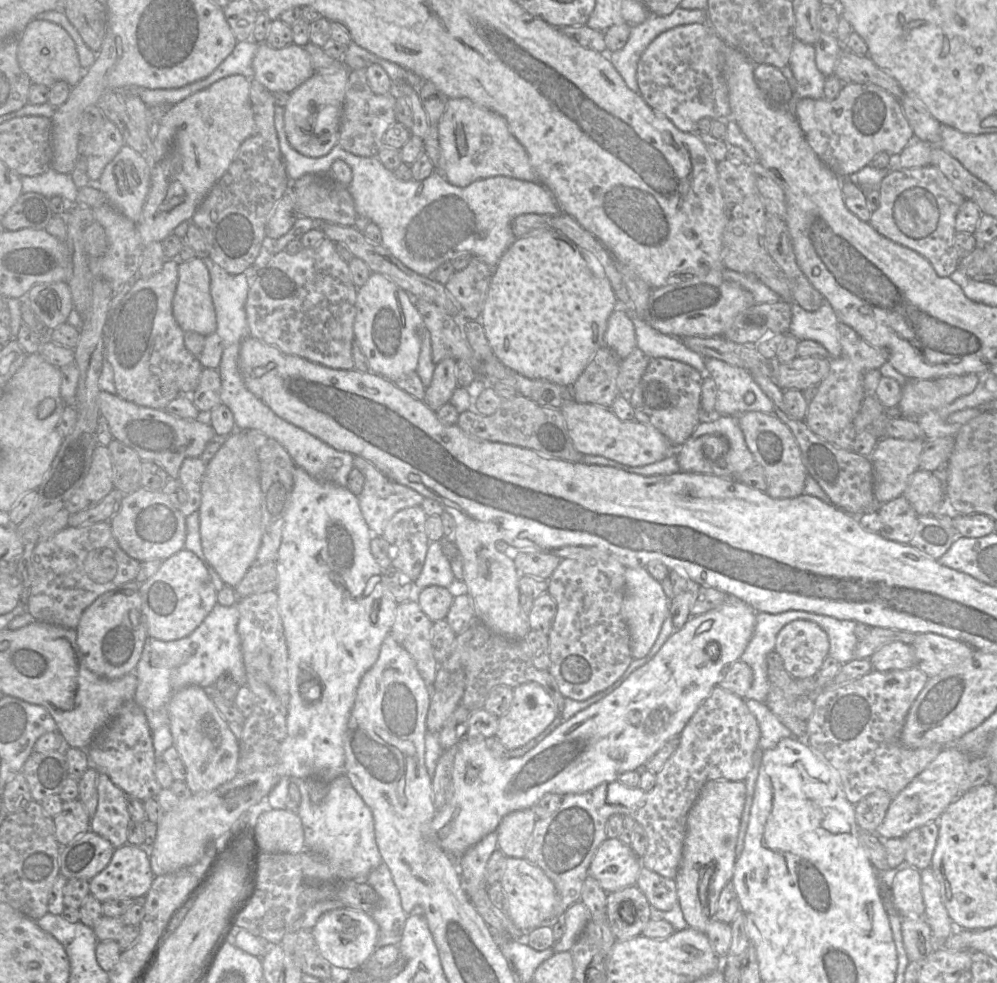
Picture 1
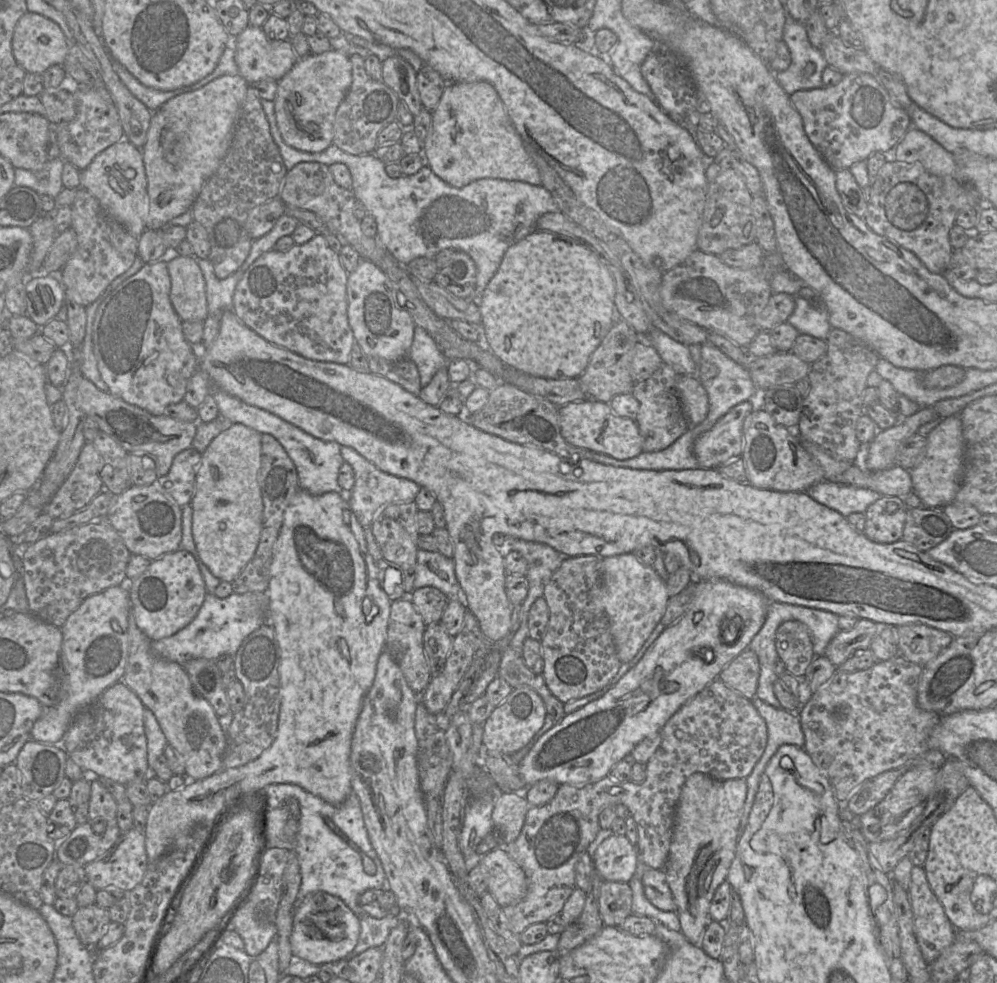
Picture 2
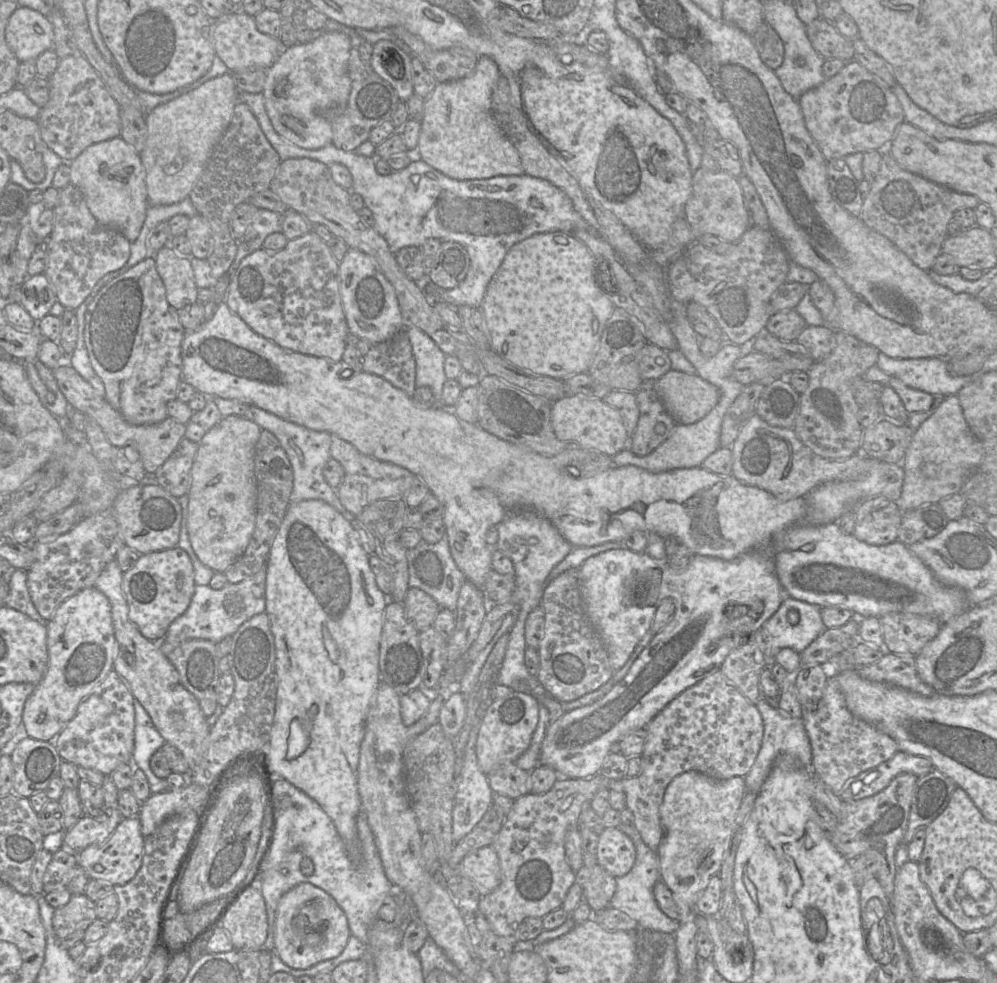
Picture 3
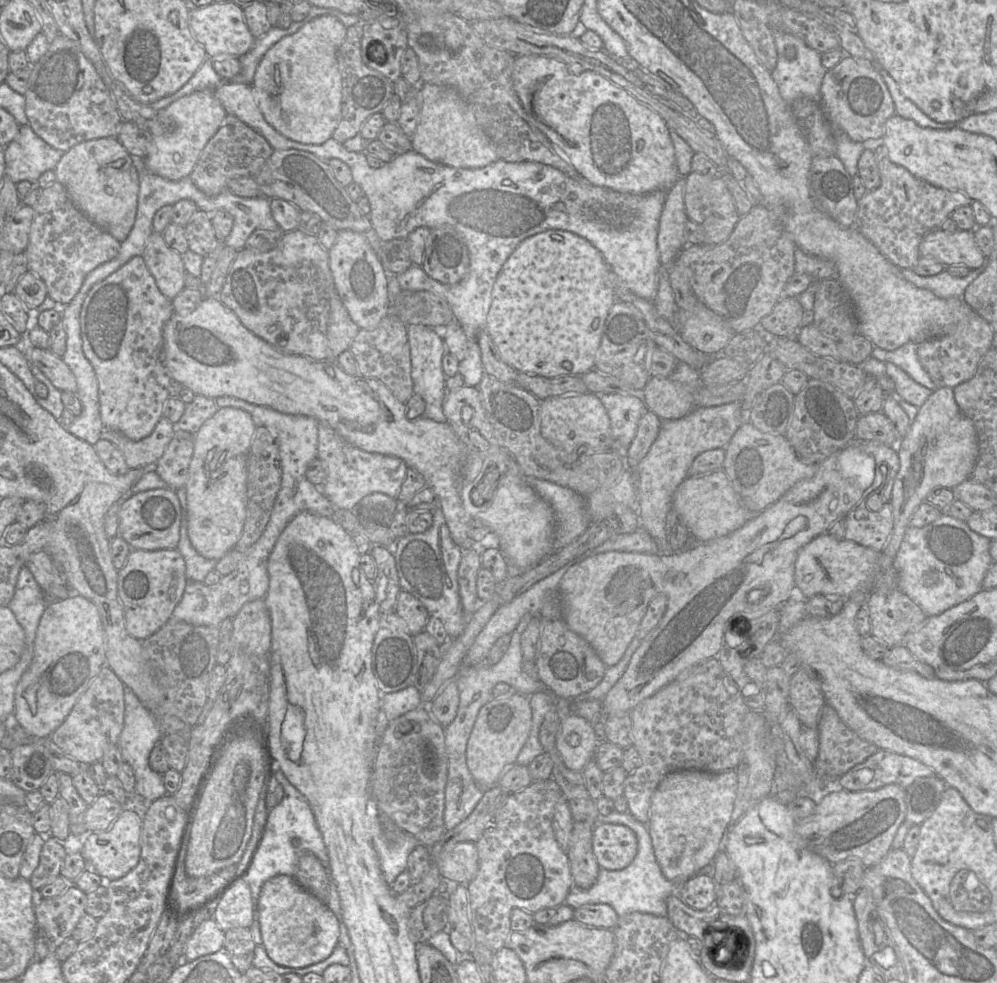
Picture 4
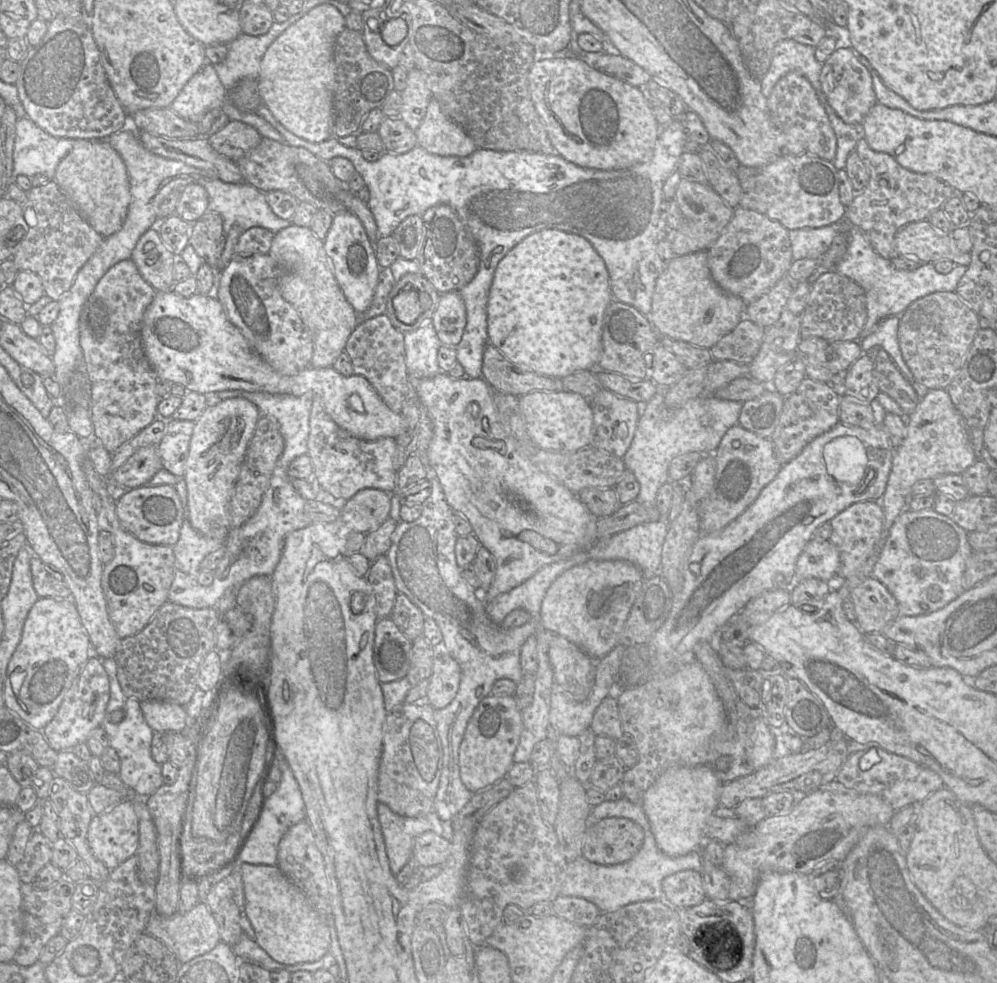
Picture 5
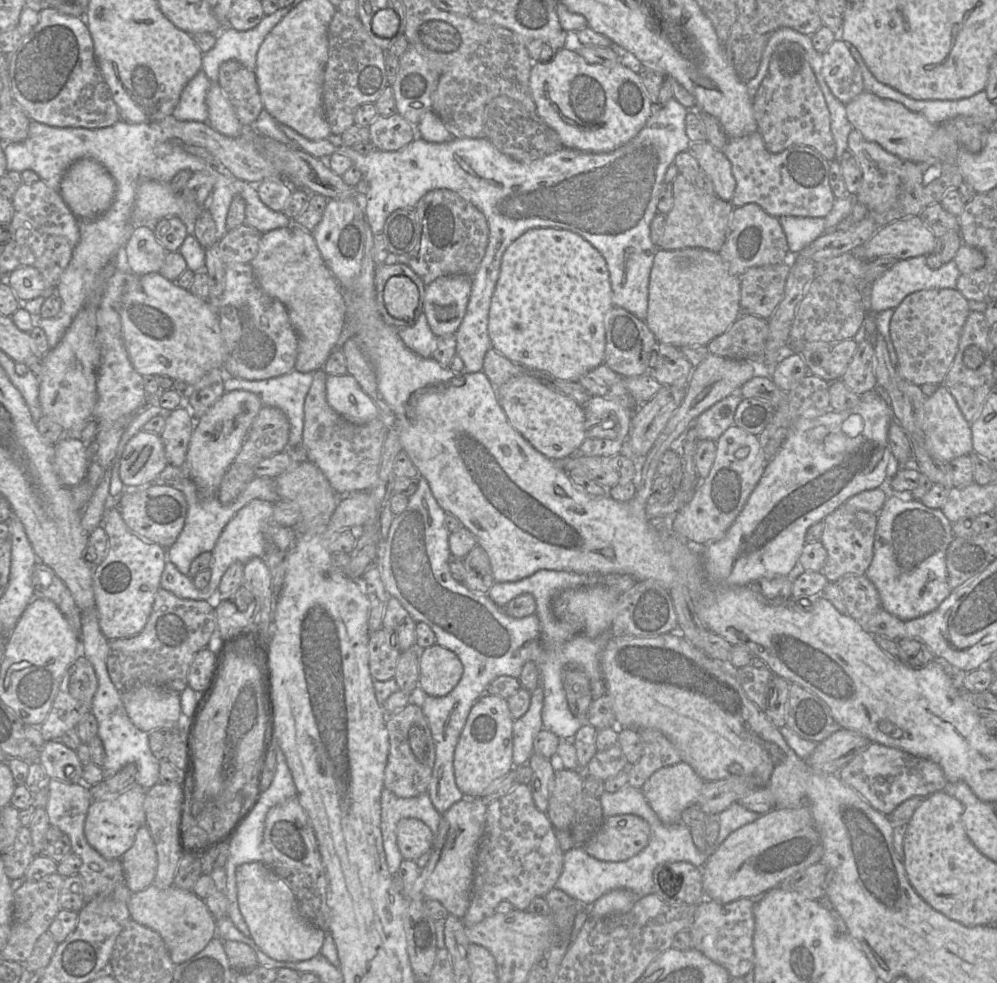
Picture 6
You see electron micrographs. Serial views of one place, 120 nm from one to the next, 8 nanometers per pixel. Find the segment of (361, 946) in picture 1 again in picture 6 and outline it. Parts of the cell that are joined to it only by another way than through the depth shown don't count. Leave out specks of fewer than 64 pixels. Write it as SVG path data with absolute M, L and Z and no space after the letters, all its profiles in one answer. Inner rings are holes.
M264 863L239 865L236 887L239 910L250 931L250 938L265 955L276 961L299 962L320 954L327 933L302 916L289 885Z

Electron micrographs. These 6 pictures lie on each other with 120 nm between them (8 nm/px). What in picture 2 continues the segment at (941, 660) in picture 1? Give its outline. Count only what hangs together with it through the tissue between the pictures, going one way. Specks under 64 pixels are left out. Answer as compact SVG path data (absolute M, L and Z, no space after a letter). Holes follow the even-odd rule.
M919 623L897 626L895 633L899 655L920 666L925 666L954 639L947 632Z

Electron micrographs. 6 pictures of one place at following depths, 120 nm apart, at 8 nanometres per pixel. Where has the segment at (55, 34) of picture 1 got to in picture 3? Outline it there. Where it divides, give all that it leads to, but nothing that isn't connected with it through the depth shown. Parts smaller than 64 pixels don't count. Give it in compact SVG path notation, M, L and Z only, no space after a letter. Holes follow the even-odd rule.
M18 6L6 25L5 39L19 62L35 61L43 52L53 49L54 32L46 16Z

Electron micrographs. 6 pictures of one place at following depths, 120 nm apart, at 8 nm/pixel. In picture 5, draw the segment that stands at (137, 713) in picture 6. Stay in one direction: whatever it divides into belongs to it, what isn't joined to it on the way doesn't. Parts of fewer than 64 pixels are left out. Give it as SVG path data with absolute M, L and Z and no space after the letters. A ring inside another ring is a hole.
M141 701L139 703L146 723L153 731L181 732L186 724L185 707L166 701Z

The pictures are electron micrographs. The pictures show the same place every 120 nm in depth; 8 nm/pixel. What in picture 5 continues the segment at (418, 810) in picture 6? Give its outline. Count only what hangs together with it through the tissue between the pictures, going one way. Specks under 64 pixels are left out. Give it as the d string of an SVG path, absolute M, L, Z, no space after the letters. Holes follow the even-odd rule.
M377 803L385 851L391 873L396 876L412 857L414 841L424 832L433 832L451 840L451 822L442 822L436 812L410 818L394 813L386 804Z

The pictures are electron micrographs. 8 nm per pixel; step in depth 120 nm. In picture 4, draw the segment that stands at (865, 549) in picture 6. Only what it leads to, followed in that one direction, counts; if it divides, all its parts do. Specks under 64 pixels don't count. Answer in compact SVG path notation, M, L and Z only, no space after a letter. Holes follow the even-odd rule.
M890 501L878 511L857 509L855 507L844 517L844 539L859 545L882 551L893 529L893 512Z

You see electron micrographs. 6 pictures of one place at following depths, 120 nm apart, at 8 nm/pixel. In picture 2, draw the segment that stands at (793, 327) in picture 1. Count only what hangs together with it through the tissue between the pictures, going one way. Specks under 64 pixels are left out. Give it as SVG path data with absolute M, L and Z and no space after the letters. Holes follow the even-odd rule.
M795 296L795 301L795 309L787 320L789 324L794 326L800 334L827 340L832 326L828 320L825 302L824 307L814 308L804 297Z

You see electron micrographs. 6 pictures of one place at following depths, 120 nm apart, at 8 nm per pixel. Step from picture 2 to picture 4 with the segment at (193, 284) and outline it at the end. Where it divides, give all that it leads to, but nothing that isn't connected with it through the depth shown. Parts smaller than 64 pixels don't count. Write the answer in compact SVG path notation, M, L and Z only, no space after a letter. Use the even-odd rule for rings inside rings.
M162 234L150 235L142 258L167 299L173 300L185 288L186 269L182 256L168 247Z

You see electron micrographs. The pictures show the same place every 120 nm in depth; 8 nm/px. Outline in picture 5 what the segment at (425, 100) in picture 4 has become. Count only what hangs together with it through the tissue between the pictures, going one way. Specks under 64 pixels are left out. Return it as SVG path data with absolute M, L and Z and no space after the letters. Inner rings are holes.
M433 97L414 133L417 146L432 154L465 157L477 149L472 138L445 115L439 102Z

